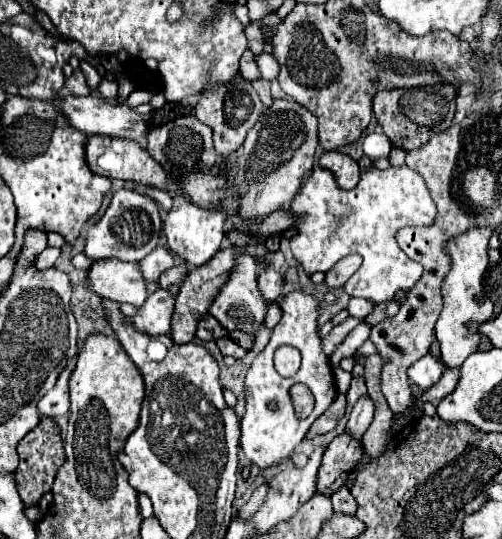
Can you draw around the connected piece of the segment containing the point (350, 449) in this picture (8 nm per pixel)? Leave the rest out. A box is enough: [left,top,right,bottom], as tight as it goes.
[316,434,362,496]

